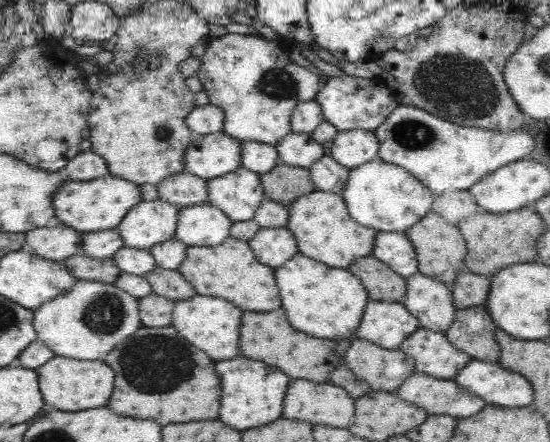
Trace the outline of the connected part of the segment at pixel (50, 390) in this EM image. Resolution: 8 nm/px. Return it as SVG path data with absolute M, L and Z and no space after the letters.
M55 356L38 369L39 383L45 401L63 411L81 411L109 404L115 389L115 371L103 359L87 361Z

